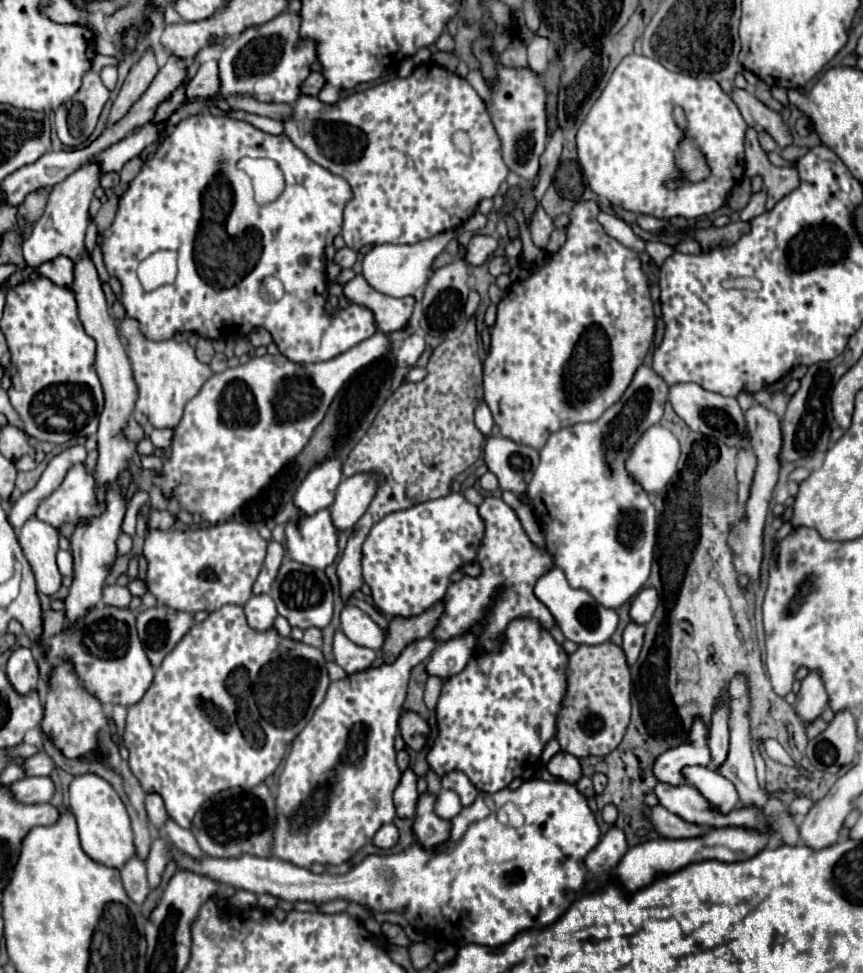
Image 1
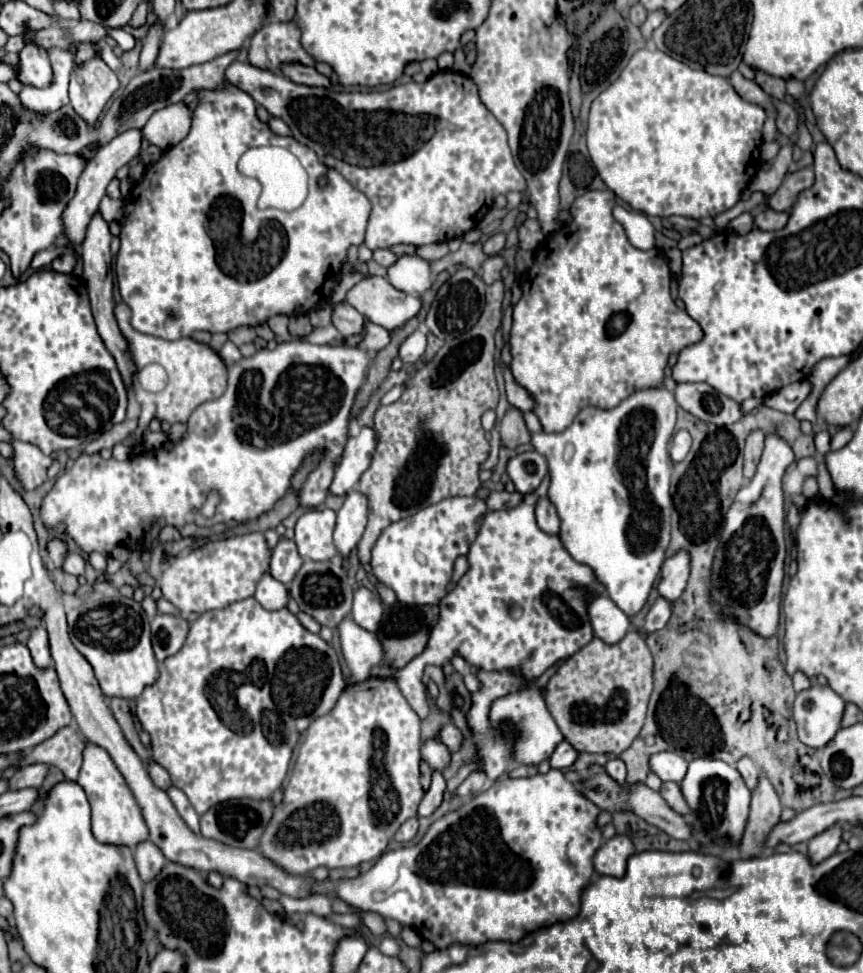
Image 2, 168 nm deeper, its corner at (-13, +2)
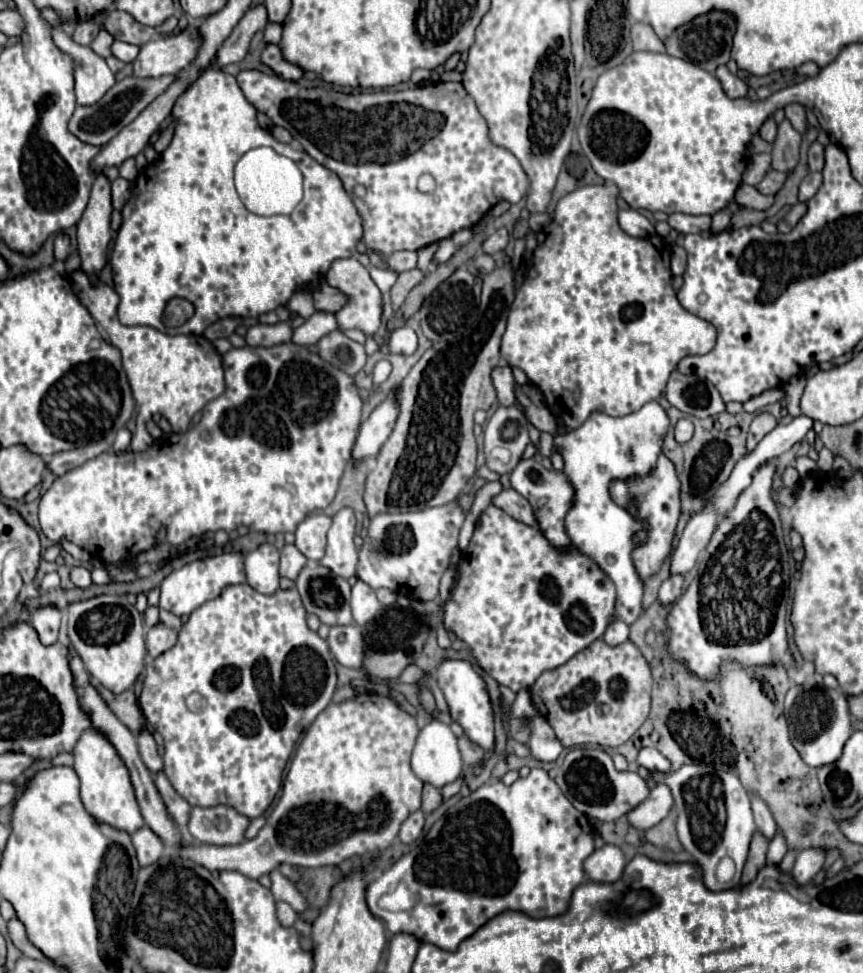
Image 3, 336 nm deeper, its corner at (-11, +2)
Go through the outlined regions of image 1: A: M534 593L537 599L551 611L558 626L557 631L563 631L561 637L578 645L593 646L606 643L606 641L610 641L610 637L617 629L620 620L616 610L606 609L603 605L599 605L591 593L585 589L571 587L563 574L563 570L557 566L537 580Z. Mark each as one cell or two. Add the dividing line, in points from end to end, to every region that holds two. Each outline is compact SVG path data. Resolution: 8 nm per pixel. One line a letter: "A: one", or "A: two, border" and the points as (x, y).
A: one

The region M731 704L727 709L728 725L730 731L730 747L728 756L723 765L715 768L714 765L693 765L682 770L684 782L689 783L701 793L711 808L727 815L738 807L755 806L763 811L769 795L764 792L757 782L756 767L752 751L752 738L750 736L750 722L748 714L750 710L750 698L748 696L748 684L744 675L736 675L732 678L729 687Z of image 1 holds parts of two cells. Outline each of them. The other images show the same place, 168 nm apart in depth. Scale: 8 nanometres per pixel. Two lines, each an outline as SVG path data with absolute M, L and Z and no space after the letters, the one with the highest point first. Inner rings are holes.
M736 675L736 677L732 678L729 693L731 704L727 712L729 716L730 747L728 749L727 759L723 765L718 766L717 771L735 785L739 796L738 807L755 806L758 810L763 811L769 795L759 787L759 783L757 782L756 767L753 752L751 752L753 740L750 736L750 722L748 719L750 698L748 696L747 680L744 675Z
M693 765L682 770L684 782L689 783L701 793L711 808L727 815L738 808L739 796L735 785L721 775L714 765Z

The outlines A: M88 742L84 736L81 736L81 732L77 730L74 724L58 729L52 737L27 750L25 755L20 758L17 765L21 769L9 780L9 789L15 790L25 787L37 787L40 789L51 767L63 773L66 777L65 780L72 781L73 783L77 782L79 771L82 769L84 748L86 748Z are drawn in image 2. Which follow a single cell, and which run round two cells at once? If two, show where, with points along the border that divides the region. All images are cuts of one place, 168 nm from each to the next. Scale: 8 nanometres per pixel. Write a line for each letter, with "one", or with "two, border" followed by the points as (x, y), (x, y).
A: two, border (20, 766), (32, 762), (46, 762), (52, 766)

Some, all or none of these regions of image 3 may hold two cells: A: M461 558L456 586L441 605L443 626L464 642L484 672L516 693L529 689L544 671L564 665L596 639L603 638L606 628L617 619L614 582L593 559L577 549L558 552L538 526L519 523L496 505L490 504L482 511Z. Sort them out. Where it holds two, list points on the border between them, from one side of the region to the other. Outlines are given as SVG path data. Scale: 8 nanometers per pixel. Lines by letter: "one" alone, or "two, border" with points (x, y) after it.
A: one

